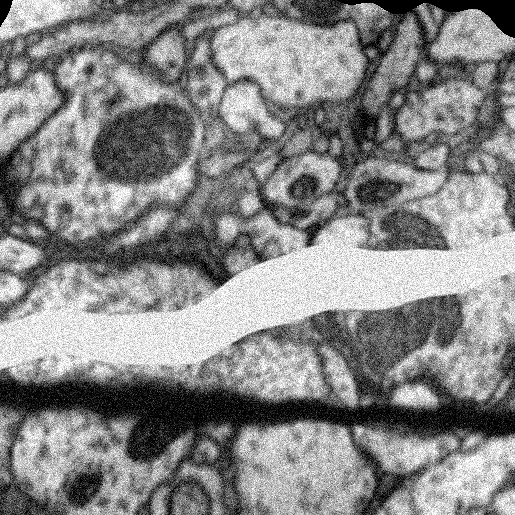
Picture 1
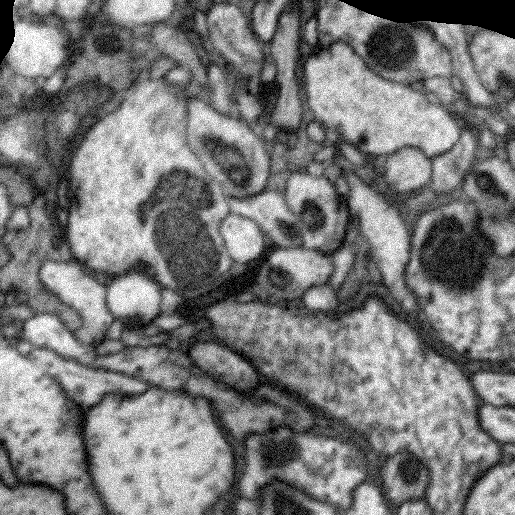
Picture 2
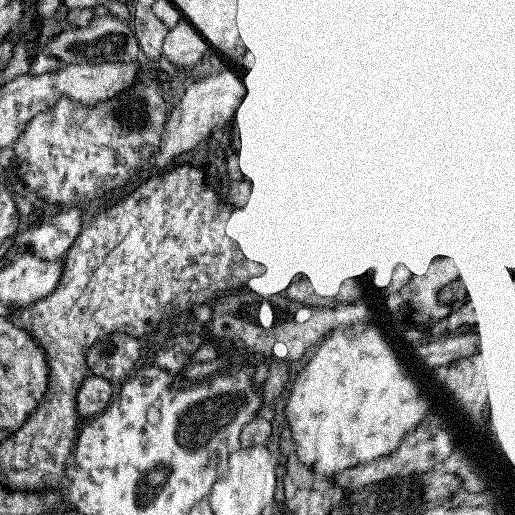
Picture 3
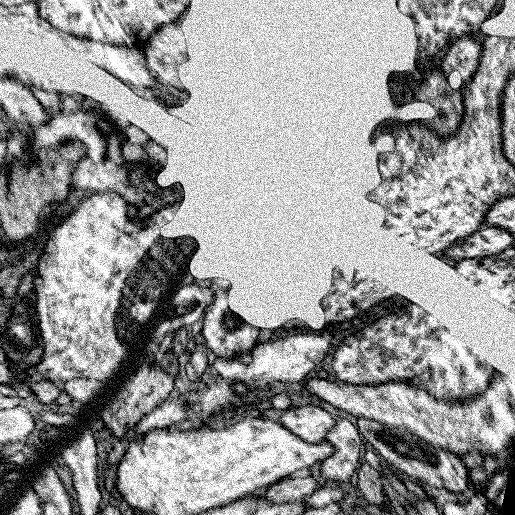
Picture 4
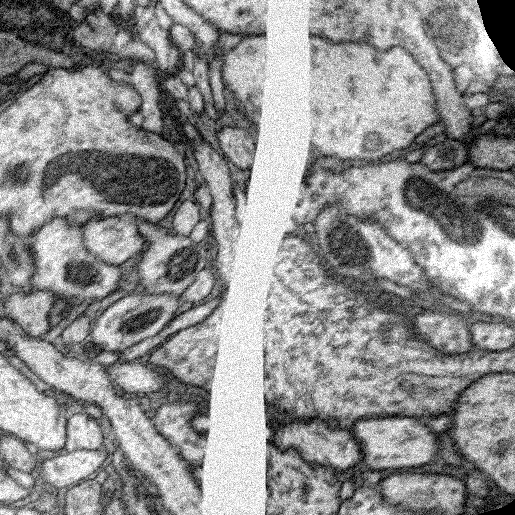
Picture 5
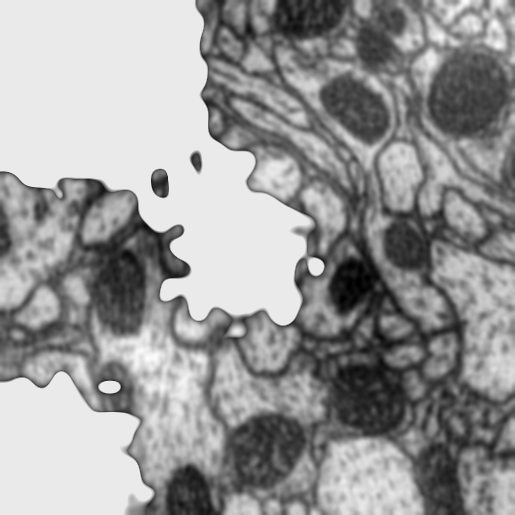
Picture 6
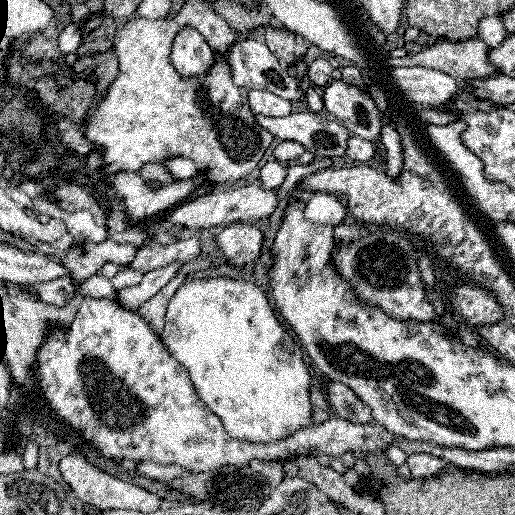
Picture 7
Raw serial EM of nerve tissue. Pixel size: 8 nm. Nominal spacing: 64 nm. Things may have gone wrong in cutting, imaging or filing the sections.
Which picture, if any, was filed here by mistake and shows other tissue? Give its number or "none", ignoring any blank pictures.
6

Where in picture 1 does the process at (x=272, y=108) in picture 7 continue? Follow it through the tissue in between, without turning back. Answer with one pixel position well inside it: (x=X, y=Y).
(x=340, y=236)

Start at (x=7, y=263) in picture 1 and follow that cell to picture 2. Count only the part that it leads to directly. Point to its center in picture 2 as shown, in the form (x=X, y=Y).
(x=508, y=389)

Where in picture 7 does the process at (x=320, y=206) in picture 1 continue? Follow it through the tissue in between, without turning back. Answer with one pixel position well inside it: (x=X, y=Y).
(x=253, y=67)

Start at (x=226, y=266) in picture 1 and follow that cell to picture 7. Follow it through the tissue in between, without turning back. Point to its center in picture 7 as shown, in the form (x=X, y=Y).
(x=361, y=149)

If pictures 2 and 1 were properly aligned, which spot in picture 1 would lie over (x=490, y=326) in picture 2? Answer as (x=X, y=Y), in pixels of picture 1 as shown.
(x=64, y=197)

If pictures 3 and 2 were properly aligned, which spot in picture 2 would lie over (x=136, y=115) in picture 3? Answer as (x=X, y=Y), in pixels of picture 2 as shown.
(x=442, y=252)

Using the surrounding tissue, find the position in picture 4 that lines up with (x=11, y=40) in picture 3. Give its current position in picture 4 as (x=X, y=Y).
(x=489, y=498)

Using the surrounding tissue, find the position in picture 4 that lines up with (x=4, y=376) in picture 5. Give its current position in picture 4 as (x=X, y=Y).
(x=183, y=451)

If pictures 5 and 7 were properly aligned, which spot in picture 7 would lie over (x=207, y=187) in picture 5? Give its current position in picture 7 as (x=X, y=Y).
(x=272, y=181)

